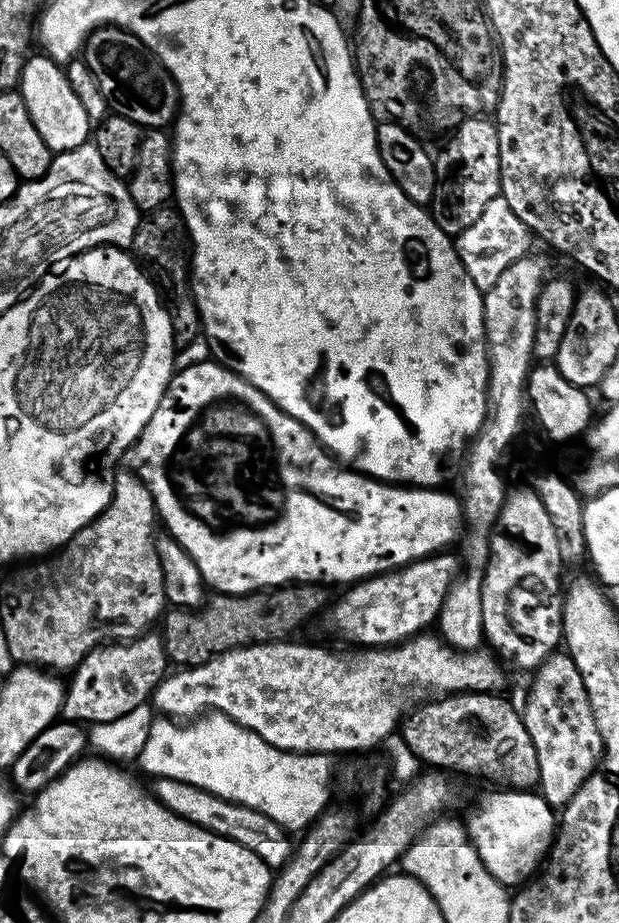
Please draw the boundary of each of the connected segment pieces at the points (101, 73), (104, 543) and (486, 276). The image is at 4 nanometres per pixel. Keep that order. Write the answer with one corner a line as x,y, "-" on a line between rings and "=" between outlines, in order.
112,26
96,29
94,35
82,49
82,59
94,73
98,86
104,97
107,98
109,105
119,115
130,118
130,122
139,124
144,130
164,130
175,121
182,101
177,77
161,64
160,59
141,40
135,39
132,33
117,30
=
117,471
110,488
108,509
70,541
73,552
64,550
49,555
40,562
45,564
29,563
24,566
29,568
22,569
13,578
2,624
12,661
17,665
33,664
36,668
75,670
93,648
145,635
151,629
148,627
161,619
166,608
164,567
160,561
161,549
156,548
156,524
158,528
156,501
147,483
132,472
=
497,198
485,206
480,217
470,227
455,237
454,243
474,286
487,290
494,286
494,282
498,282
498,278
515,260
526,255
529,251
528,236
530,229
517,218
514,210
510,210
504,199

